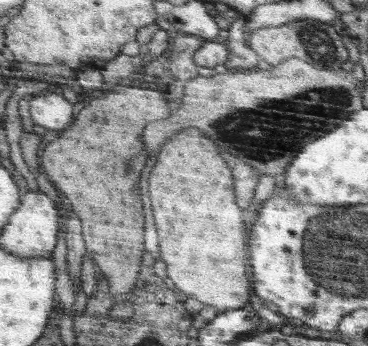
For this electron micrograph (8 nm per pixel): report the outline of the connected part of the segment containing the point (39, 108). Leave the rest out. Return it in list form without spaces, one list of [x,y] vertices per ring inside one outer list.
[[[59,94],[29,97],[29,104],[29,112],[34,124],[51,128],[51,130],[63,130],[71,122],[73,104],[69,104]]]

